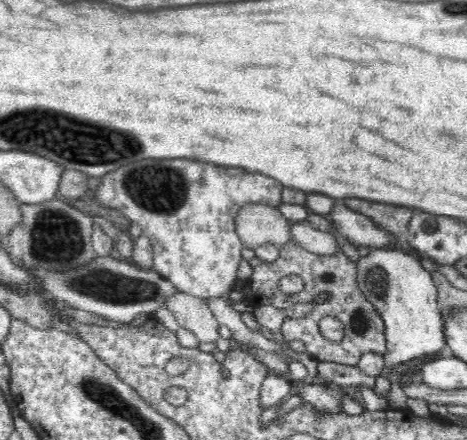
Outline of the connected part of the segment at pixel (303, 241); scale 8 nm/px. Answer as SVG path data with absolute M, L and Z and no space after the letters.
M308 220L290 223L290 238L313 254L334 255L341 253L340 247L331 233L313 228Z

